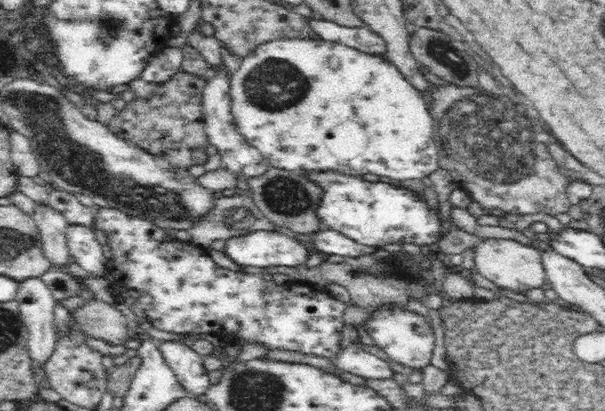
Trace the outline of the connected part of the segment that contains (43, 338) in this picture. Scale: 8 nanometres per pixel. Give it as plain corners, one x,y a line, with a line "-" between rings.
25,279
19,283
17,303
21,307
23,325
29,331
29,355
41,371
41,365
51,357
55,347
57,299
41,279

